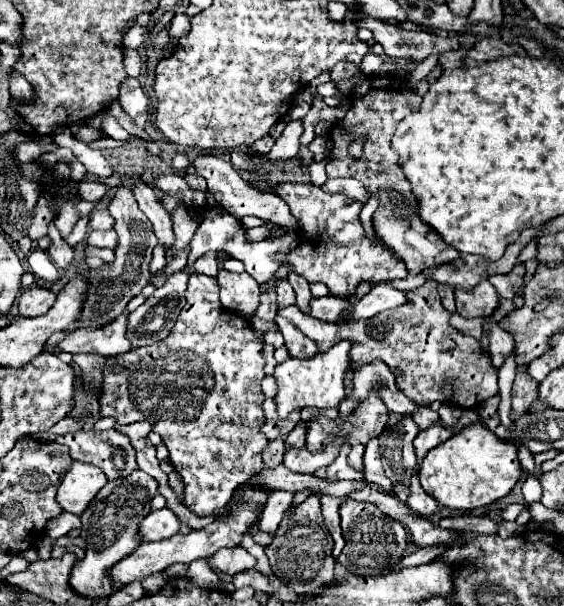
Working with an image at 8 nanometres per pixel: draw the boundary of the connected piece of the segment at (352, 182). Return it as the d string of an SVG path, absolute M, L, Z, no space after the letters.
M339 179L339 181L327 181L325 185L321 185L323 191L327 193L343 193L349 199L355 199L359 203L367 203L369 195L365 191L365 187L357 181L357 179Z

